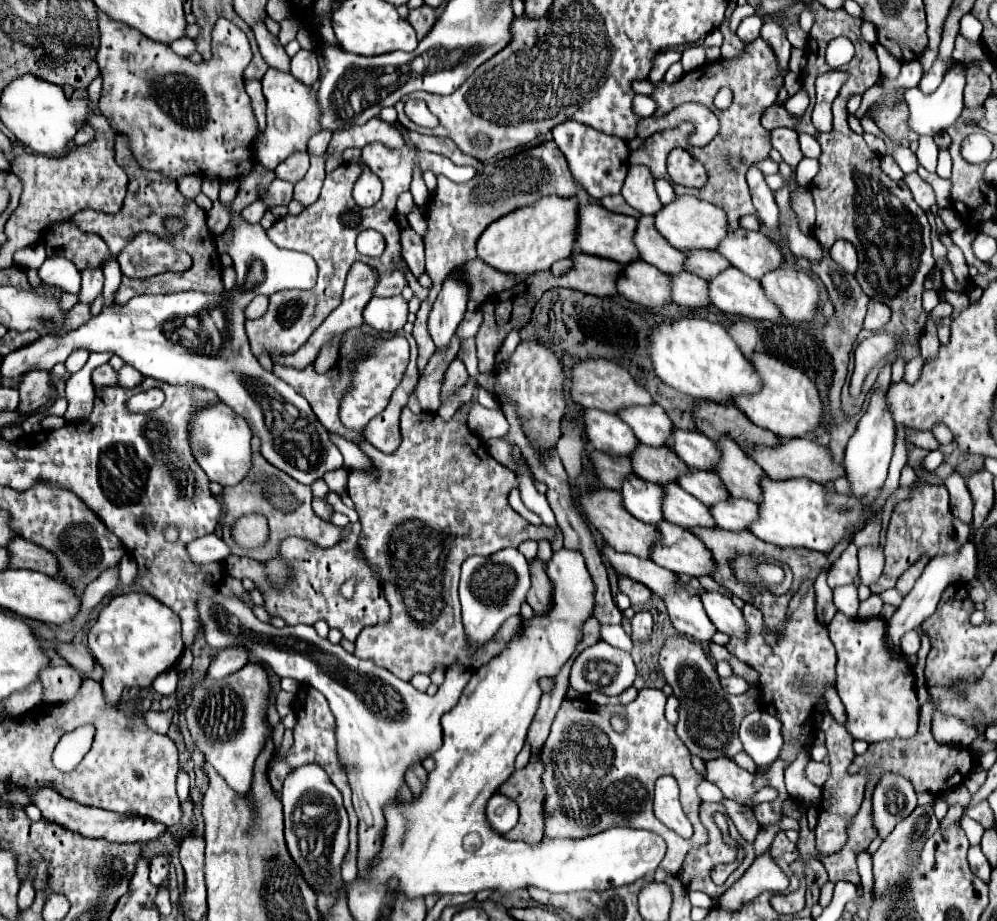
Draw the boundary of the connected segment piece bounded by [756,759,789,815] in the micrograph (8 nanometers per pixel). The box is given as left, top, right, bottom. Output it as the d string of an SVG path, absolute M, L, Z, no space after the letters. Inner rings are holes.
M776 759L772 765L768 765L768 771L764 775L756 773L758 791L764 787L774 787L778 791L778 797L771 802L773 811L778 815L783 815L782 804L789 797L786 785L784 785L784 769L786 769L786 763L780 763L780 759Z

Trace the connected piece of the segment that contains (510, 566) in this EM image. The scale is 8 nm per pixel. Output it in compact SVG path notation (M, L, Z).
M502 549L488 557L468 557L462 565L460 577L462 623L468 647L476 649L480 645L486 645L508 617L518 615L522 603L526 603L528 589L530 567L526 557L518 549Z

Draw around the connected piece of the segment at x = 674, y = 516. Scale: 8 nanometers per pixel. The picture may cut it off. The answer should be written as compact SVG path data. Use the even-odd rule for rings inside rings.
M664 483L664 503L662 513L664 519L680 525L684 529L688 527L716 527L708 507L694 499L690 493L686 493L678 483Z

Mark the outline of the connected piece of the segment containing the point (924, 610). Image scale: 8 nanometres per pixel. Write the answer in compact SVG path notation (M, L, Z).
M966 541L960 547L960 551L956 551L956 555L936 555L936 557L932 557L928 561L928 565L924 567L922 575L918 577L918 581L914 583L914 589L904 597L902 605L888 619L888 645L894 647L896 651L900 651L900 637L910 629L918 629L922 625L922 621L936 611L936 605L938 605L944 589L952 583L958 583L958 581L970 581L970 579L974 579L974 575L976 575L976 549L970 541Z

